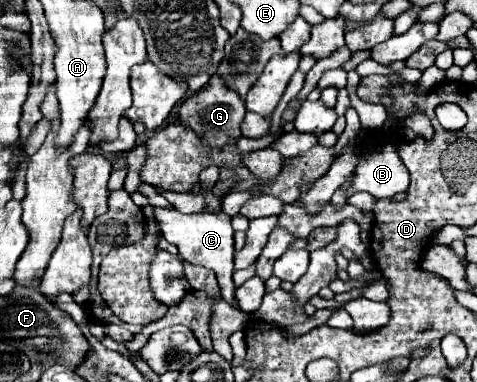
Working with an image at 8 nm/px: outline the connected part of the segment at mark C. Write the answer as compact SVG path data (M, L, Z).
M155 209L155 219L159 221L163 237L173 243L179 249L179 255L183 261L189 261L193 265L203 265L207 269L213 269L221 287L221 297L235 305L235 285L233 285L233 228L231 217L225 213L193 213L185 215L177 209Z

